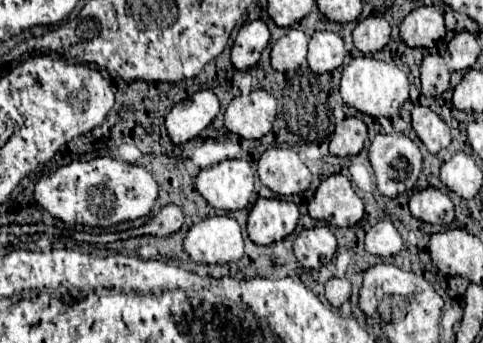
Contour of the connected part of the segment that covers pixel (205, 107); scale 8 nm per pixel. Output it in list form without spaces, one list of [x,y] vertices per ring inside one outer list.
[[[200,90],[170,110],[166,116],[166,130],[174,144],[184,144],[208,128],[218,112],[218,96],[212,90]]]

